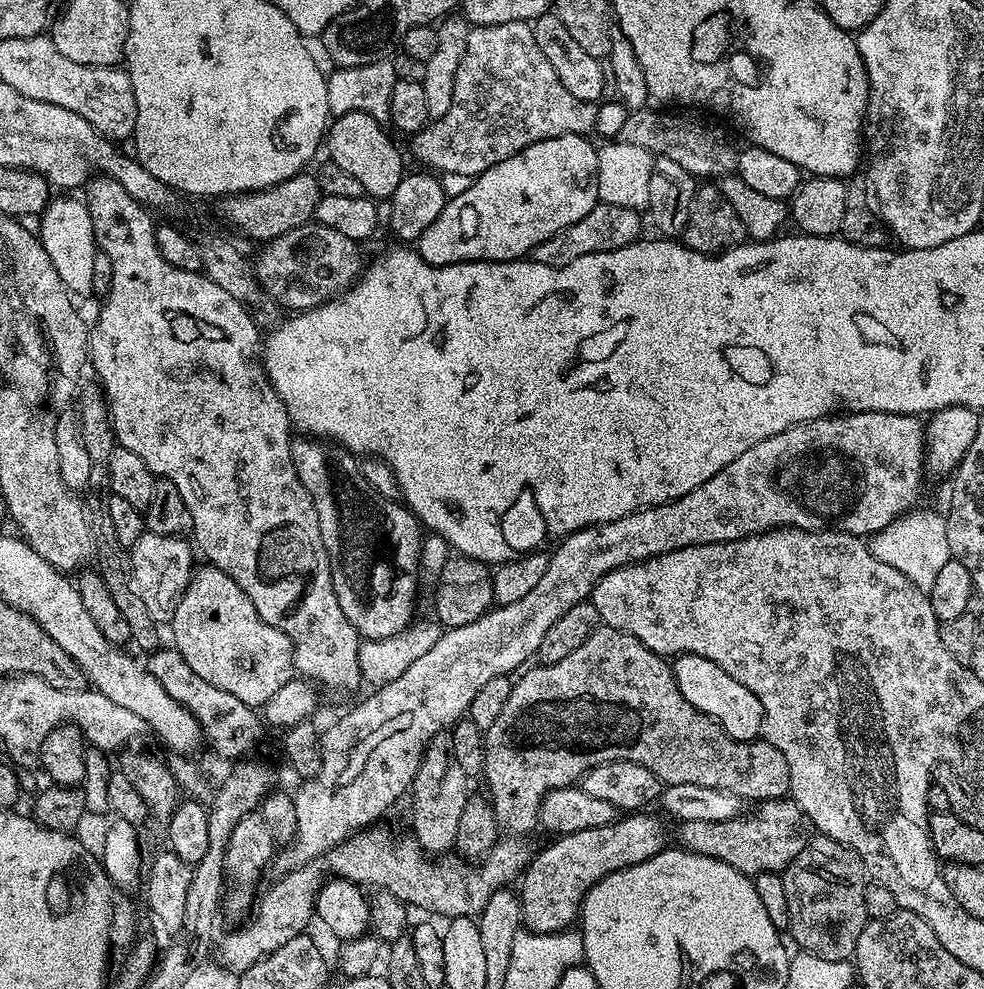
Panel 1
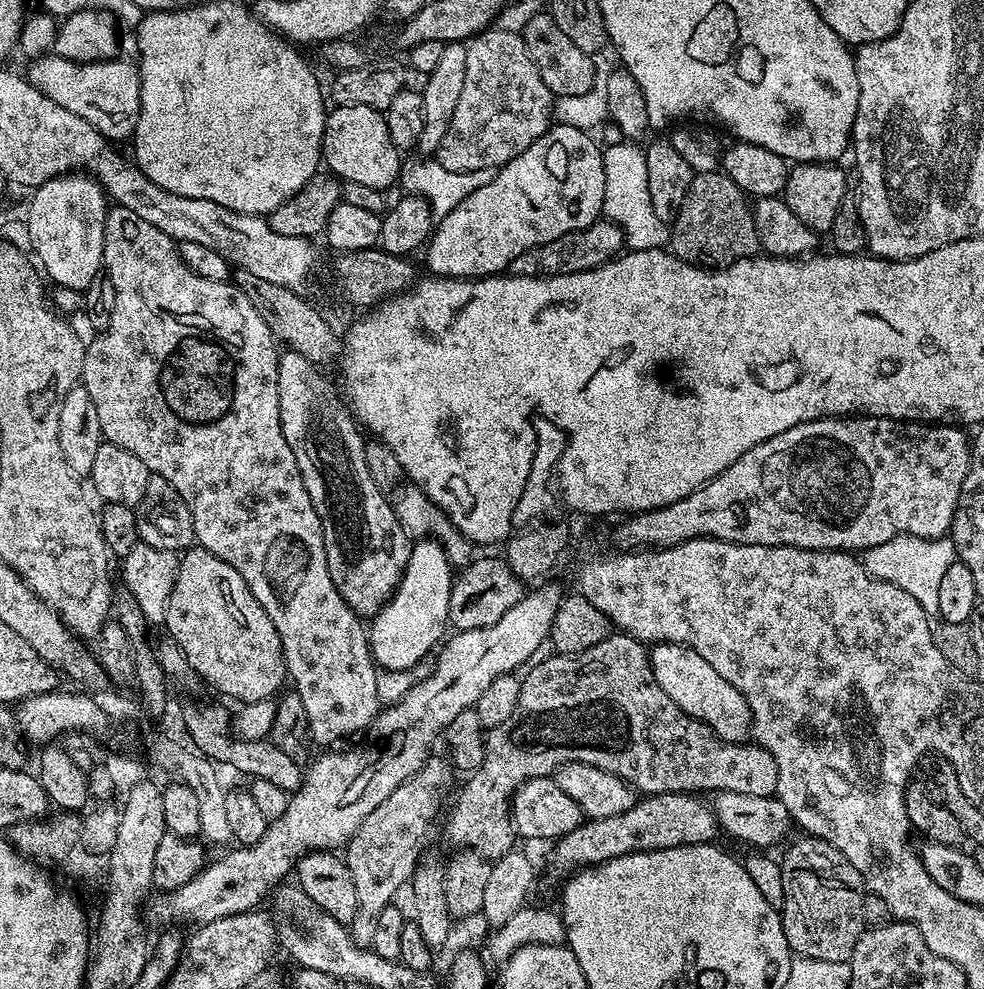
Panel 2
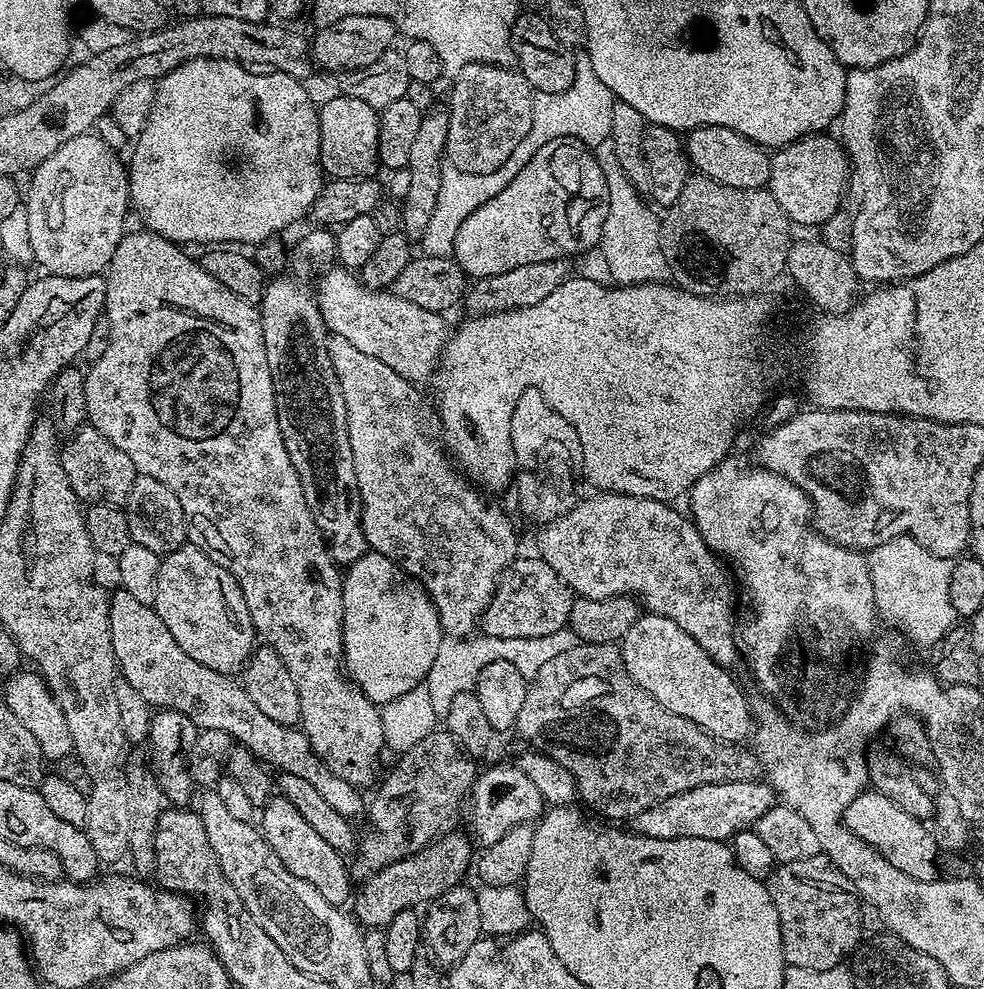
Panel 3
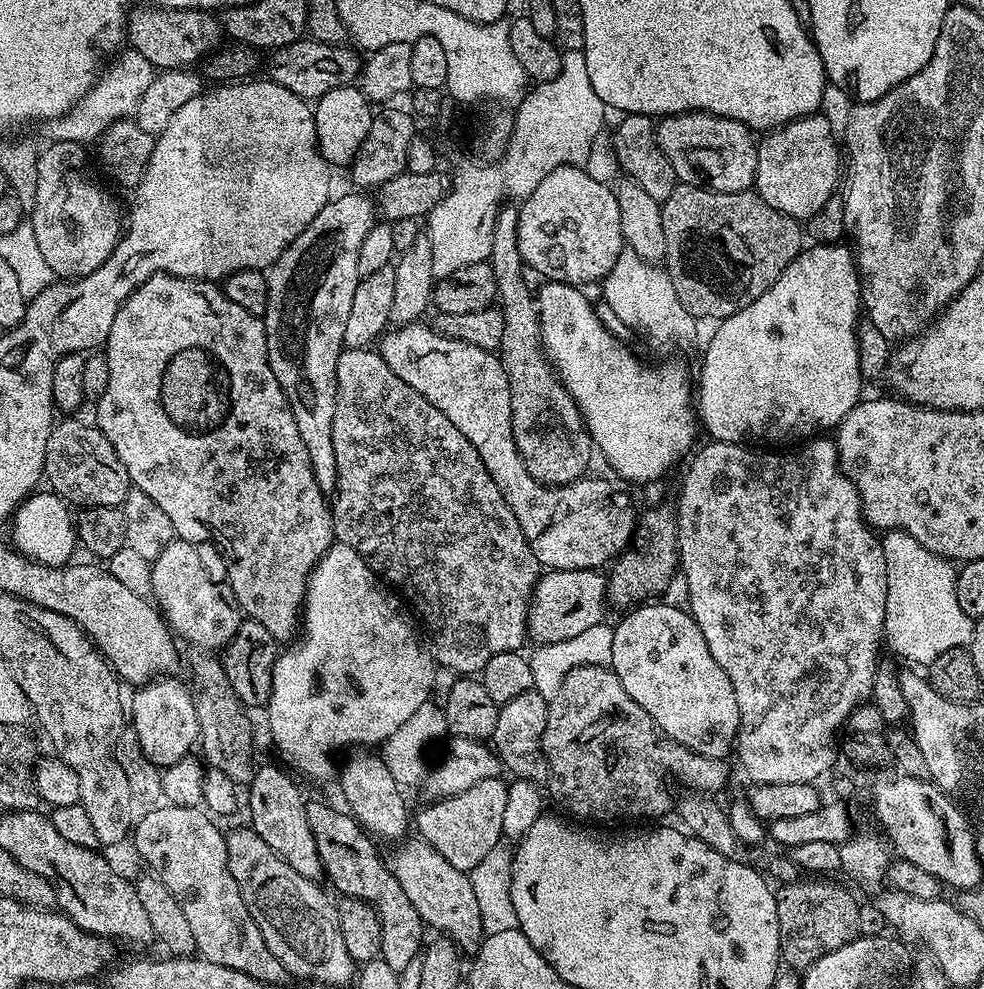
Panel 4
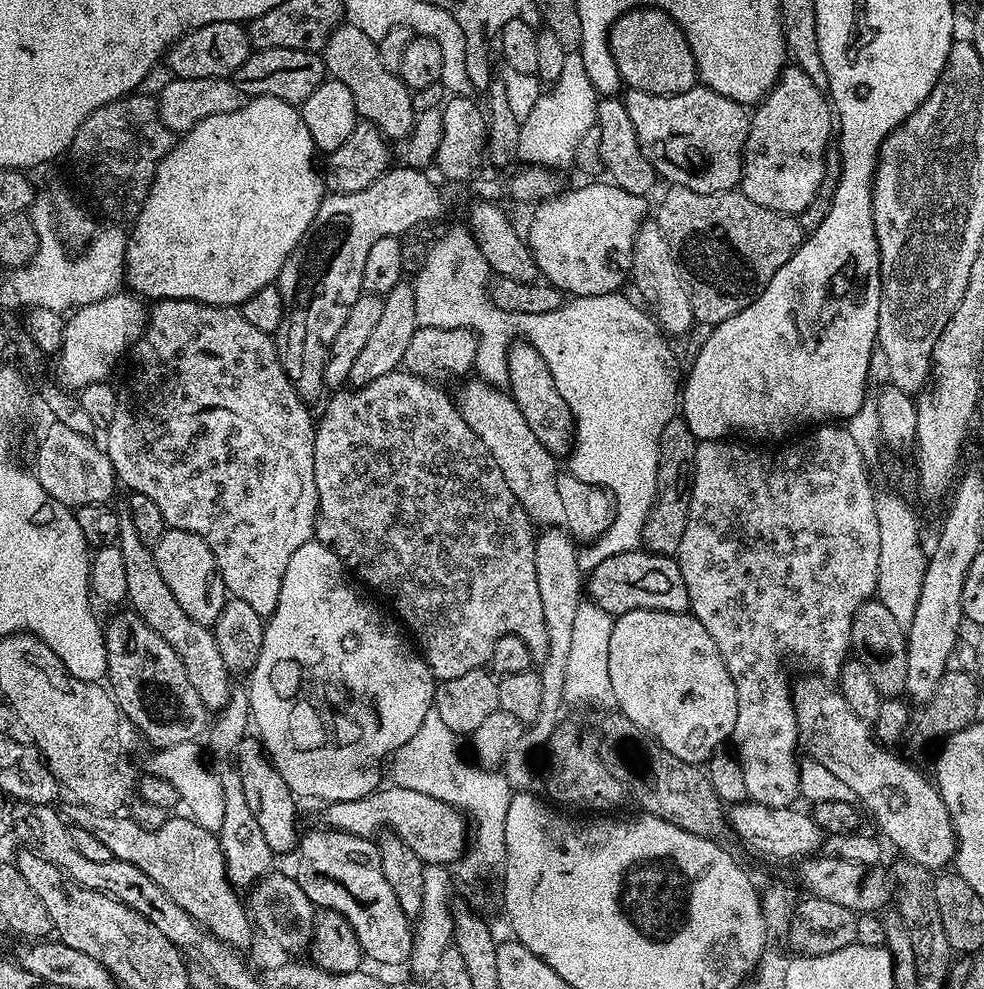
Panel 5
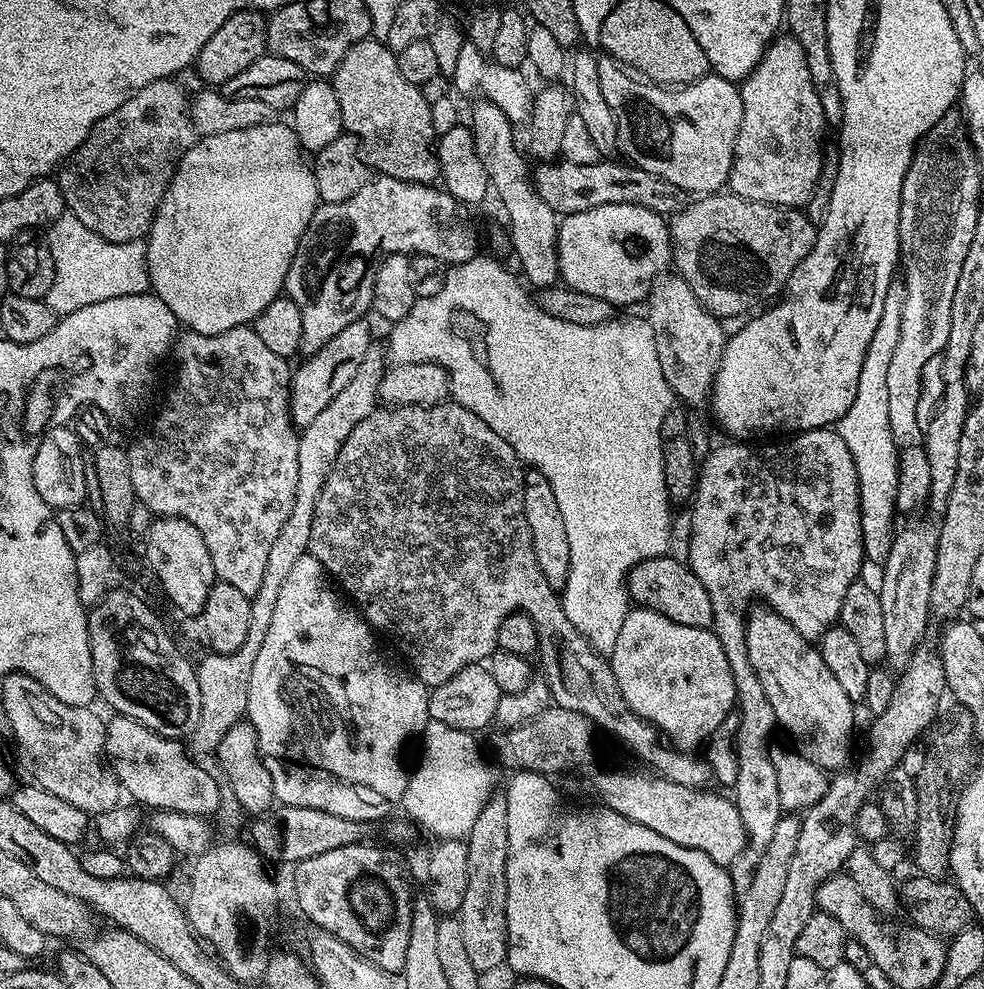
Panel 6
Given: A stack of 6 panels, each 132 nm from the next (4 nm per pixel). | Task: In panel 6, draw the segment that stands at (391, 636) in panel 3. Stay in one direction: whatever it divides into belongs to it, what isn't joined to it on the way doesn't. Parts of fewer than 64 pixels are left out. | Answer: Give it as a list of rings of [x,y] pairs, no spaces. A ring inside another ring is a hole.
[[[305,554],[302,558],[298,558],[298,562],[294,562],[290,574],[286,577],[286,582],[282,582],[282,591],[278,594],[278,603],[274,606],[274,618],[270,621],[270,630],[266,630],[266,639],[262,642],[262,650],[258,650],[254,670],[250,670],[250,698],[246,717],[255,728],[260,729],[260,738],[266,749],[267,759],[269,761],[276,760],[277,765],[275,764],[275,767],[272,768],[272,781],[276,791],[276,800],[281,805],[310,806],[312,810],[326,810],[328,814],[338,814],[339,817],[365,822],[364,820],[378,820],[382,816],[389,815],[388,817],[391,817],[393,815],[391,812],[398,808],[403,801],[409,774],[409,769],[404,768],[404,747],[415,736],[417,739],[423,733],[424,727],[428,725],[430,719],[428,693],[430,689],[421,680],[417,680],[411,671],[405,670],[403,667],[401,667],[402,669],[395,668],[380,653],[380,644],[376,639],[378,636],[372,625],[337,591],[328,573],[324,571],[322,562],[318,562],[318,558],[314,558],[311,554]]]

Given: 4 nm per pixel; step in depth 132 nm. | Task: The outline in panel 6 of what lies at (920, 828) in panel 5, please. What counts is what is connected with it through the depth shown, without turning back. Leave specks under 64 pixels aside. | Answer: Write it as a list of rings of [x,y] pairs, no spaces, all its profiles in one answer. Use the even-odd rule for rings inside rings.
[[[756,606],[748,613],[746,646],[750,666],[766,690],[770,706],[774,706],[776,723],[796,739],[795,747],[810,762],[825,770],[840,770],[849,763],[844,745],[844,728],[856,724],[854,701],[842,690],[838,678],[822,662],[819,647],[802,638],[786,618],[767,606]]]

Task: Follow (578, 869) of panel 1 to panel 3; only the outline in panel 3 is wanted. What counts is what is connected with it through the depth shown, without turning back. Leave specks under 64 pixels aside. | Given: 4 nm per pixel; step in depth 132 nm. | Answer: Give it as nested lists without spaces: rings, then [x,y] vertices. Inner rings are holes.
[[[763,779],[698,786],[650,806],[650,810],[642,810],[642,814],[630,821],[630,828],[636,835],[646,838],[706,838],[728,842],[739,832],[749,831],[758,818],[762,818],[766,810],[776,807],[777,803],[776,791]]]

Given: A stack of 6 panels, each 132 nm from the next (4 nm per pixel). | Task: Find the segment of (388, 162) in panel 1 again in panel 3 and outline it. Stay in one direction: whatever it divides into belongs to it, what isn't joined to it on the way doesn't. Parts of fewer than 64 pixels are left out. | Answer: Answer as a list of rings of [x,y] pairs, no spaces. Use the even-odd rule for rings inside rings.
[[[343,94],[332,96],[318,108],[320,118],[320,164],[331,179],[362,180],[377,175],[380,164],[378,138],[380,118],[377,109],[366,106],[358,98]]]

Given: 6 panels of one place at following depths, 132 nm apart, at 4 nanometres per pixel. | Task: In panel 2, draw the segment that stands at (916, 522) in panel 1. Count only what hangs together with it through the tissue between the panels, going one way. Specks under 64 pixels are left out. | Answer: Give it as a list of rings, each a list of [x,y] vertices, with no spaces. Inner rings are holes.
[[[895,536],[882,546],[865,548],[862,563],[874,580],[885,580],[918,601],[918,606],[929,614],[938,613],[938,589],[942,586],[942,577],[947,568],[957,559],[956,547],[951,538],[927,540],[917,536]]]

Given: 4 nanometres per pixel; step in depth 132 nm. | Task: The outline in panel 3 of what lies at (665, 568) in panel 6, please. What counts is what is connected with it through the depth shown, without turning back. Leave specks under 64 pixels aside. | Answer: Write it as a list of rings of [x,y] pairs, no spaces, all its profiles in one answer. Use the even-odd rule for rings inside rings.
[[[521,555],[500,577],[496,592],[482,617],[482,628],[498,638],[542,638],[568,627],[573,589],[539,555]]]

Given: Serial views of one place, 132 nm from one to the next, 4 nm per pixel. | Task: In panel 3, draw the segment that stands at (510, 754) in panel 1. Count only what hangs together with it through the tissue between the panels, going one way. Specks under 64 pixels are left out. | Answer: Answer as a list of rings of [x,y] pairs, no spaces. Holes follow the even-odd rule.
[[[580,642],[577,643],[575,648],[550,658],[550,662],[546,662],[546,666],[540,668],[538,674],[528,685],[526,702],[518,713],[515,731],[520,732],[521,738],[528,743],[525,745],[531,746],[535,751],[543,752],[554,762],[558,762],[566,770],[570,770],[570,774],[576,779],[576,790],[579,799],[581,801],[585,800],[598,815],[605,816],[608,819],[605,821],[608,822],[620,822],[616,820],[630,822],[638,814],[642,814],[642,810],[650,810],[650,806],[654,806],[674,794],[694,790],[698,786],[710,786],[722,782],[754,782],[761,779],[762,776],[760,759],[756,757],[755,751],[751,747],[740,742],[716,739],[702,726],[690,722],[690,718],[682,718],[682,714],[674,714],[674,710],[666,710],[666,706],[662,706],[662,702],[658,702],[658,698],[646,694],[646,690],[642,690],[642,686],[638,682],[634,682],[634,678],[630,678],[630,674],[624,665],[624,653],[616,644],[585,644]],[[451,832],[441,835],[421,852],[415,852],[404,860],[395,860],[392,864],[386,865],[379,872],[373,873],[368,878],[370,880],[366,881],[361,888],[359,885],[354,896],[354,905],[356,904],[354,916],[365,929],[387,929],[398,914],[427,905],[465,879],[464,875],[467,874],[468,867],[471,864],[473,867],[474,864],[473,841],[460,832]]]

